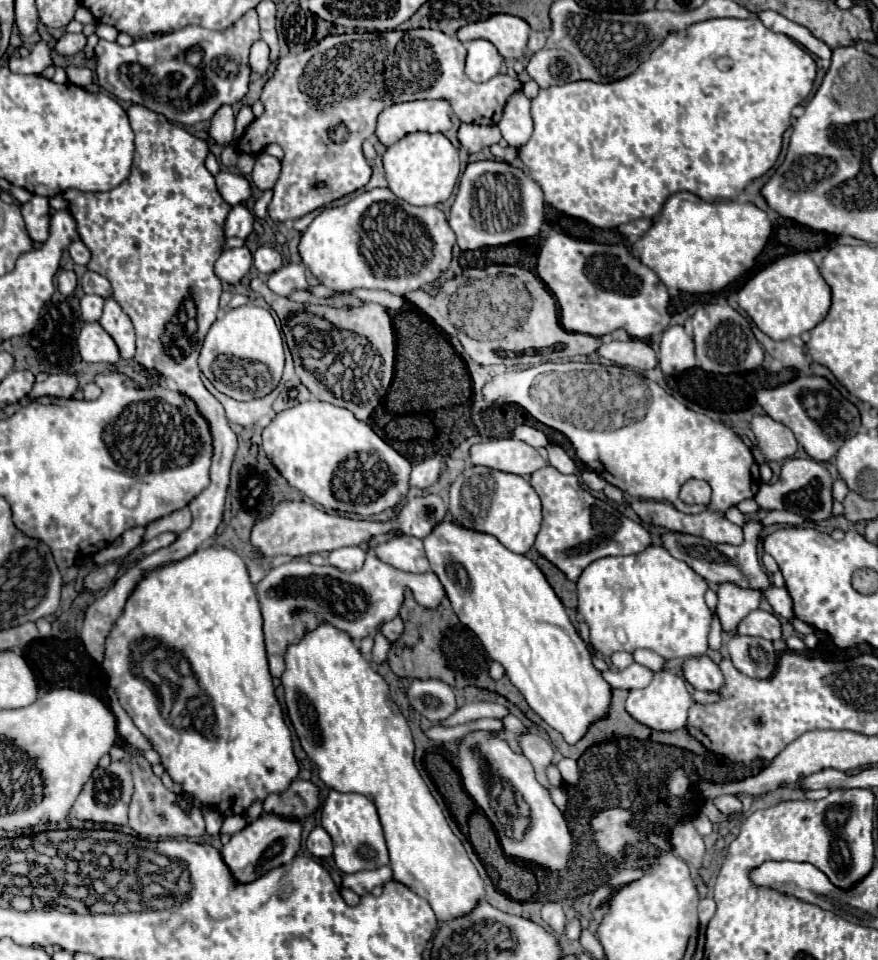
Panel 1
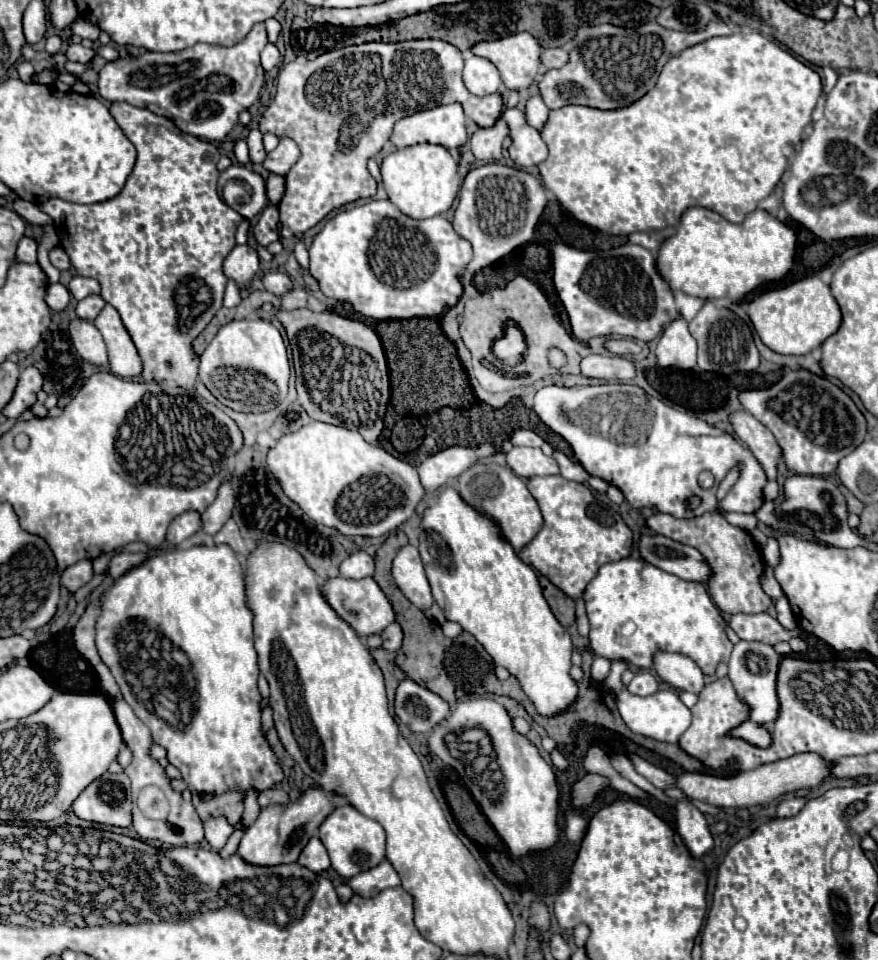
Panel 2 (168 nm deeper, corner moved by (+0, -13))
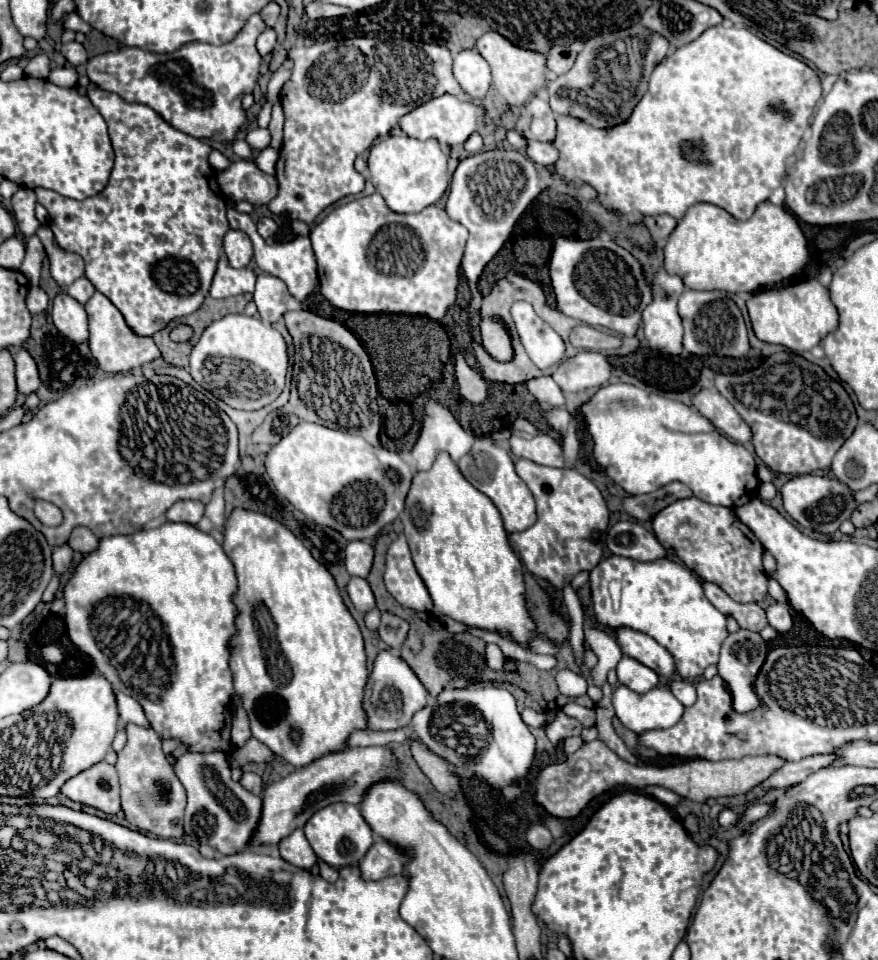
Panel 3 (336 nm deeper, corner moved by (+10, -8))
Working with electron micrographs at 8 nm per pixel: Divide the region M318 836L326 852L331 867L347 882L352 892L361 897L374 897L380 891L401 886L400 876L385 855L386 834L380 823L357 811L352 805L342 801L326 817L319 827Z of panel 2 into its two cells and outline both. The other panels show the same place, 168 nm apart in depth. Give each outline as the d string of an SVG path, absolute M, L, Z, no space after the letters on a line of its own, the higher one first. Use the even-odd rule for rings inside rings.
M345 801L338 803L336 809L321 823L318 836L326 847L331 867L344 881L350 880L358 873L373 869L386 858L385 844L387 836L382 825L369 819Z
M388 858L383 859L373 869L358 873L346 882L353 893L366 898L378 895L384 889L401 886L400 876L398 876L398 872L392 867Z

